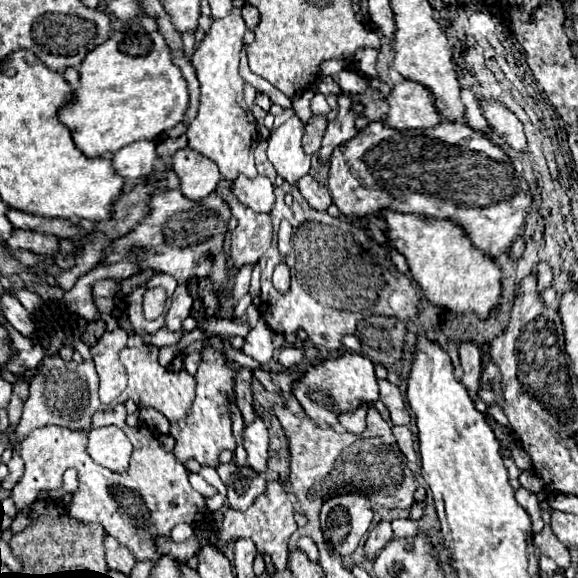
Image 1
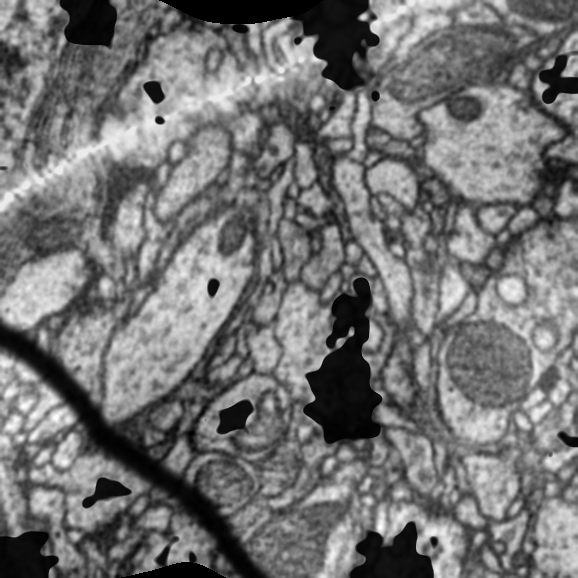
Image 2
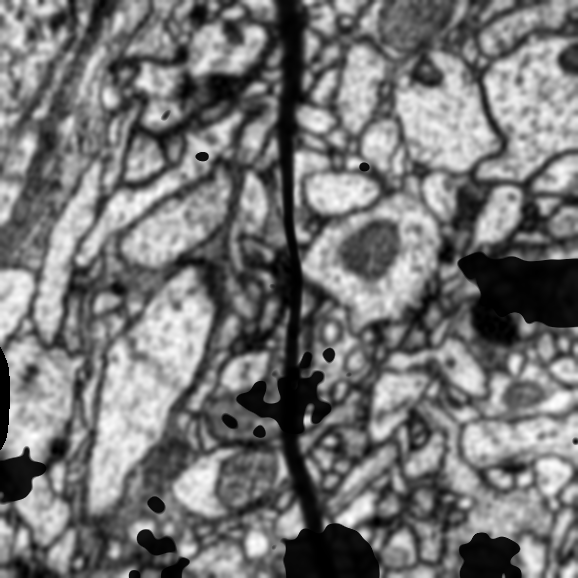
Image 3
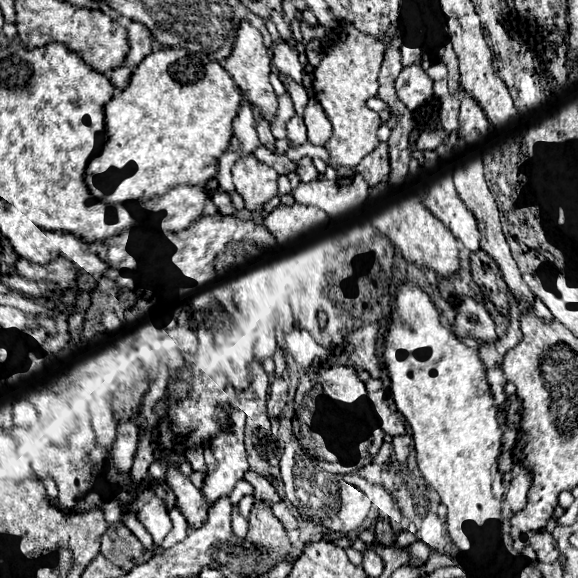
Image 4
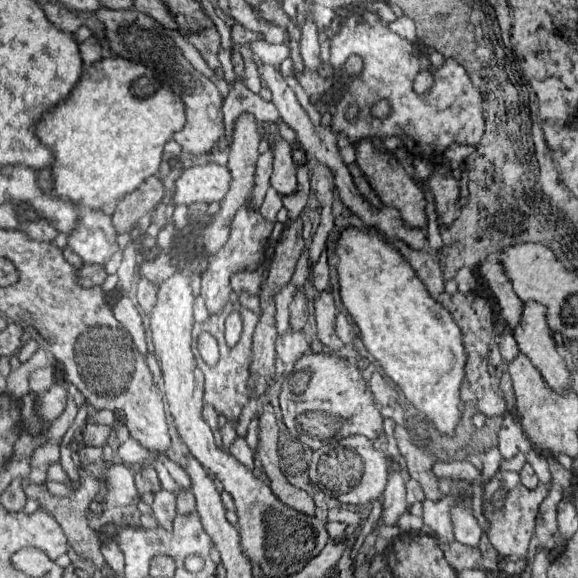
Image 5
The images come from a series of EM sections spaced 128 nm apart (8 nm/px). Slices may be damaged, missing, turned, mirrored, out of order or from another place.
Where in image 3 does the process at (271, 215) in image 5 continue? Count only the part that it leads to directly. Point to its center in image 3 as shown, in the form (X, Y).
(301, 236)

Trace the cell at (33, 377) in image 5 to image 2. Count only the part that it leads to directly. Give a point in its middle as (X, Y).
(559, 394)

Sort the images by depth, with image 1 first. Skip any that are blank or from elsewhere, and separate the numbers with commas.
1, 4, 3, 5, 2

